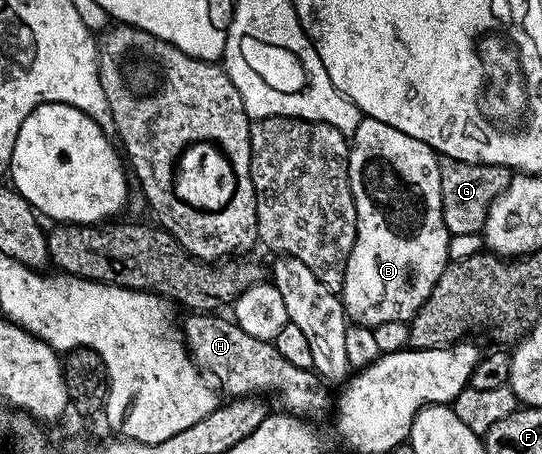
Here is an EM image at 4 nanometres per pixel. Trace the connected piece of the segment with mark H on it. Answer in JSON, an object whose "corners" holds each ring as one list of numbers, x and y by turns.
{"corners":[[194,312,186,317,182,323,182,338,194,365,211,379,216,378,215,383,219,389,224,389,230,394,229,397,249,397,261,394,264,390,274,390,278,392,283,405,281,407,301,418,322,416,329,406,331,409,332,398,330,402,323,379,313,369,300,369,294,364,288,364,273,342,249,336,231,319,218,318,222,316]]}

